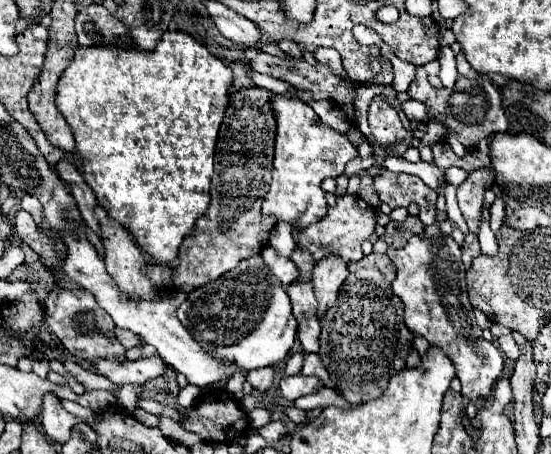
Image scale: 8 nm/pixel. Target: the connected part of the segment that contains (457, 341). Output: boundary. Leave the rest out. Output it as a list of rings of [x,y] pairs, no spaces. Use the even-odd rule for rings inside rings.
[[[437,224],[425,228],[423,236],[413,236],[405,248],[389,250],[391,262],[397,268],[397,278],[393,280],[393,294],[405,304],[405,324],[407,328],[423,336],[433,348],[439,348],[457,370],[461,380],[463,414],[469,402],[479,408],[491,396],[495,382],[503,370],[503,356],[495,344],[483,338],[481,328],[475,322],[473,308],[465,290],[465,266],[461,262],[461,248],[451,236],[441,234]]]

